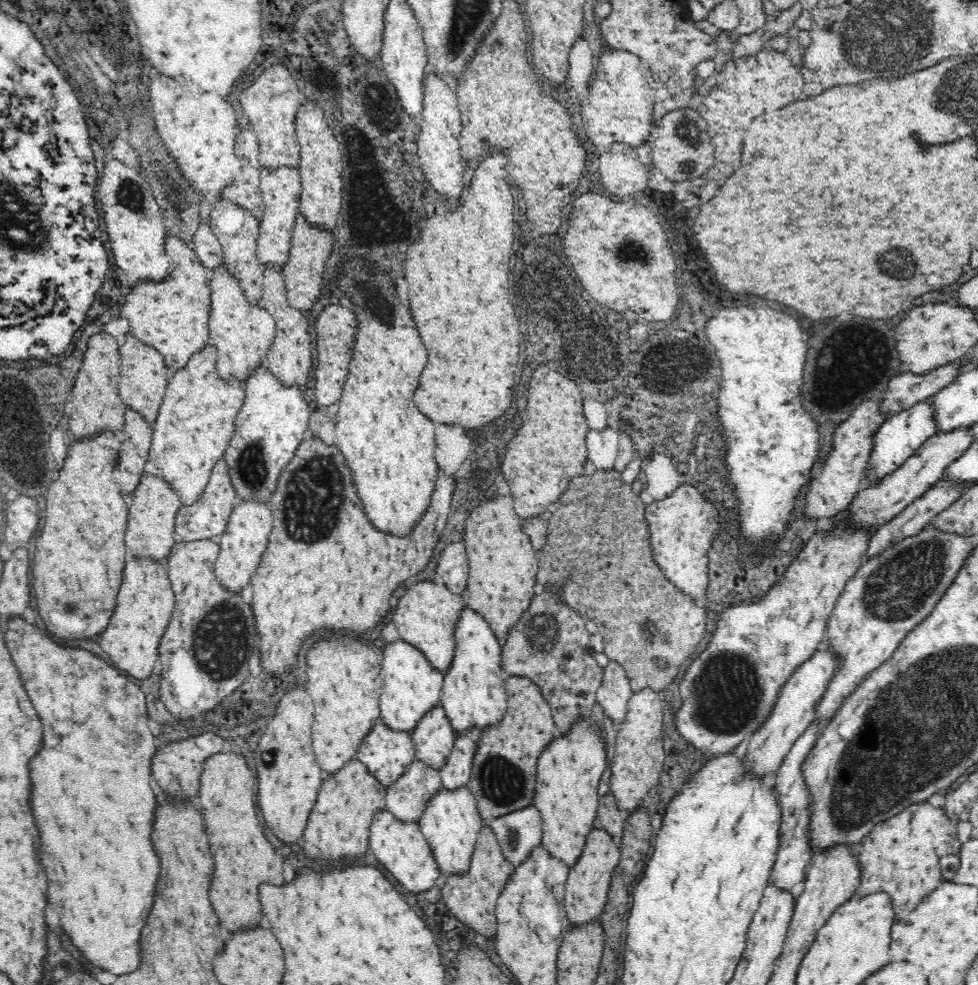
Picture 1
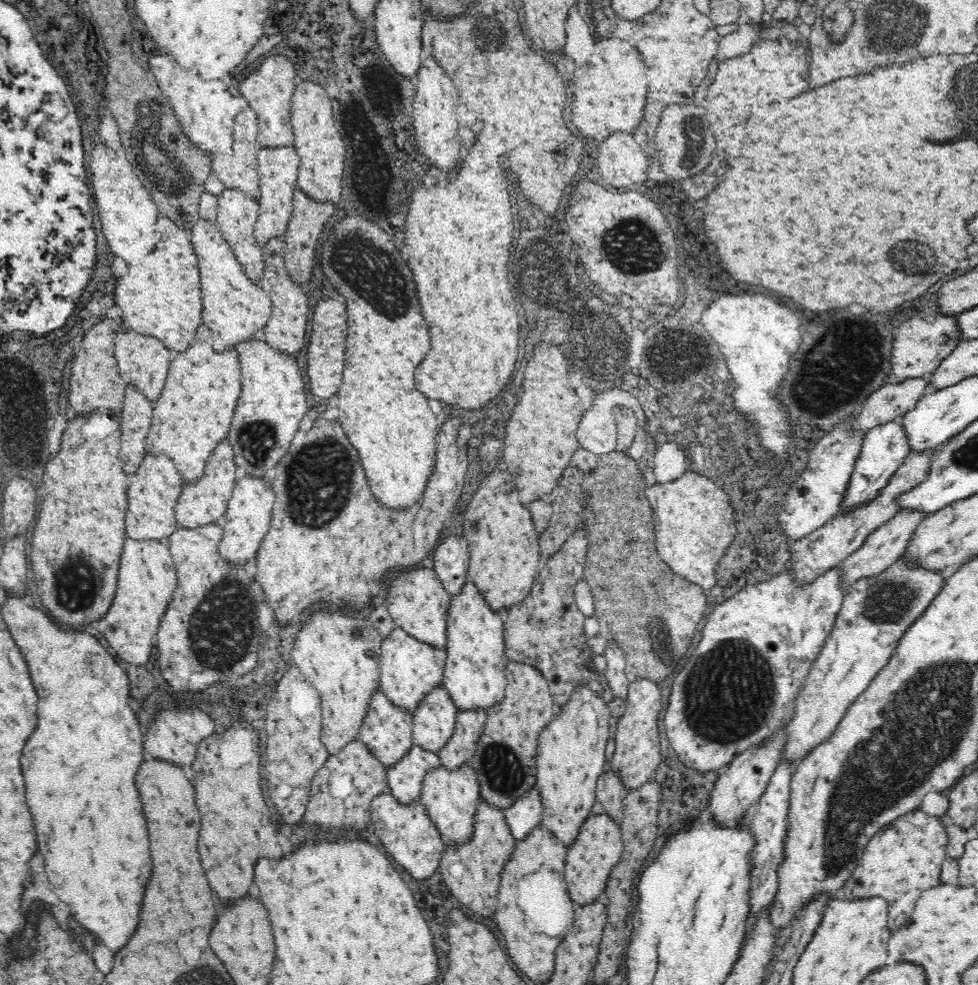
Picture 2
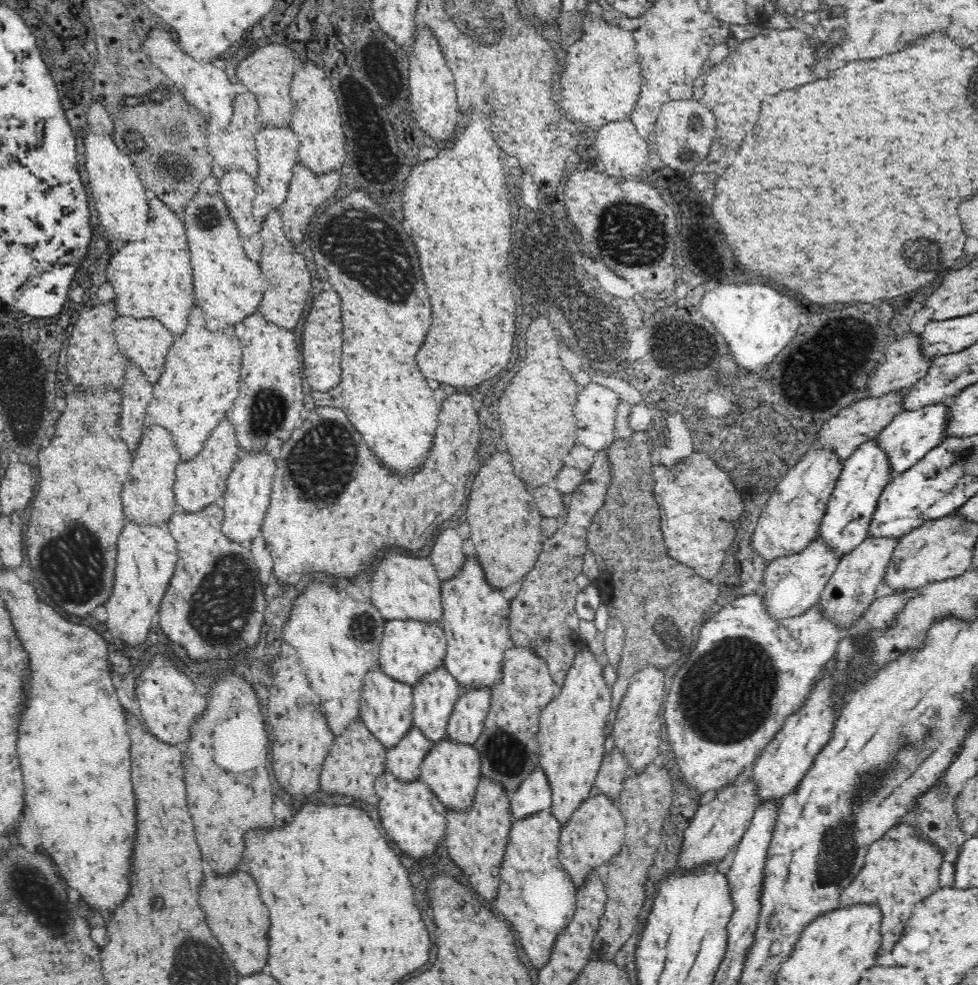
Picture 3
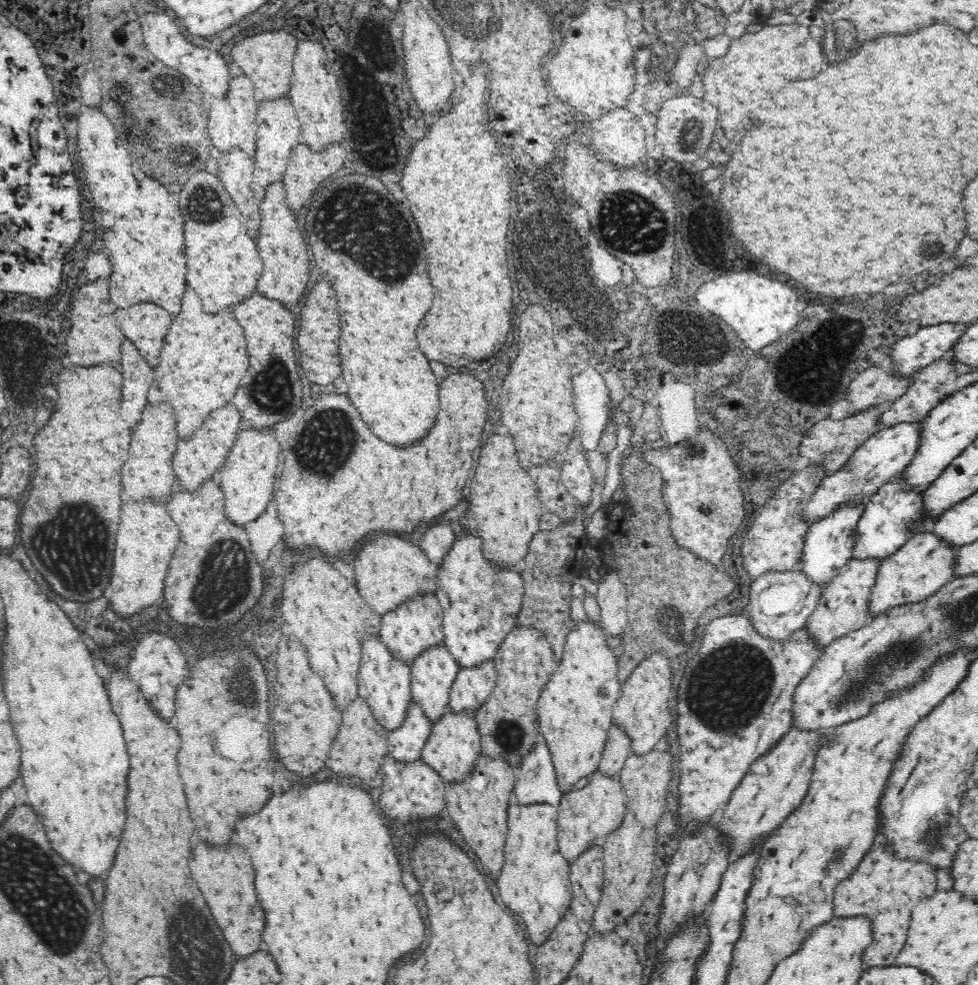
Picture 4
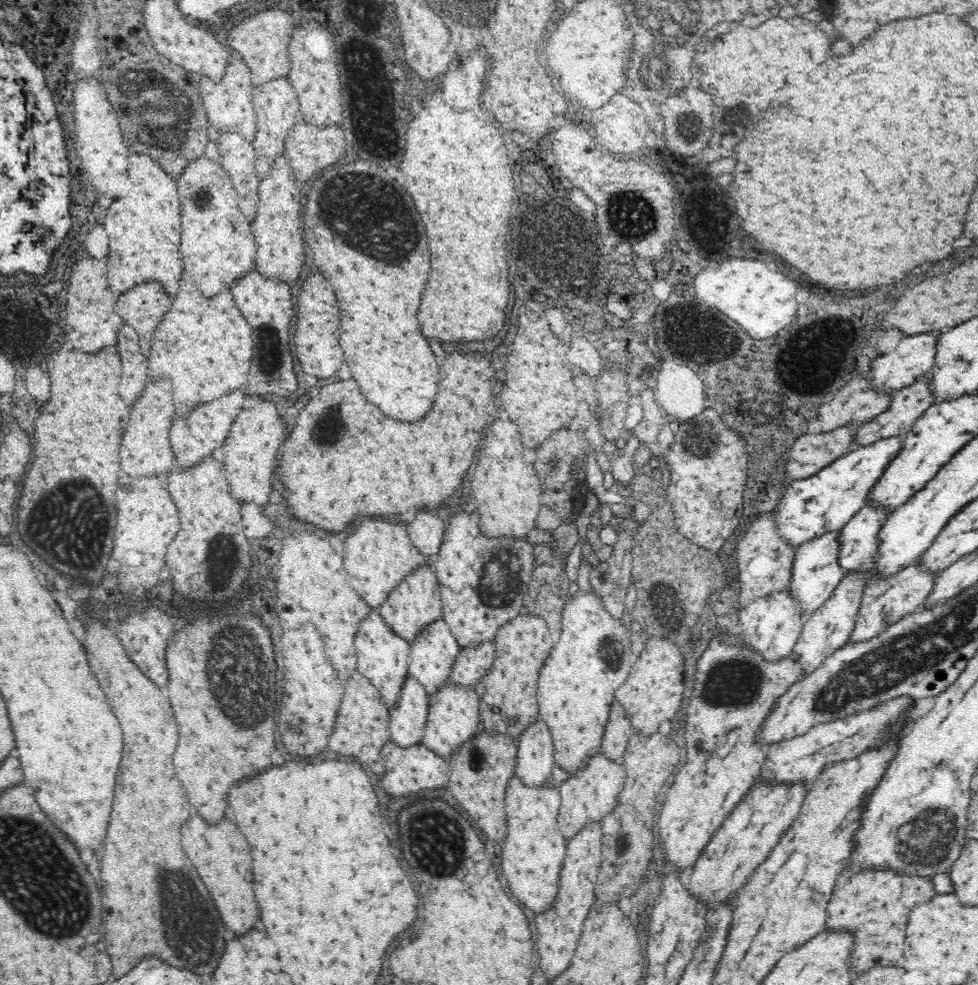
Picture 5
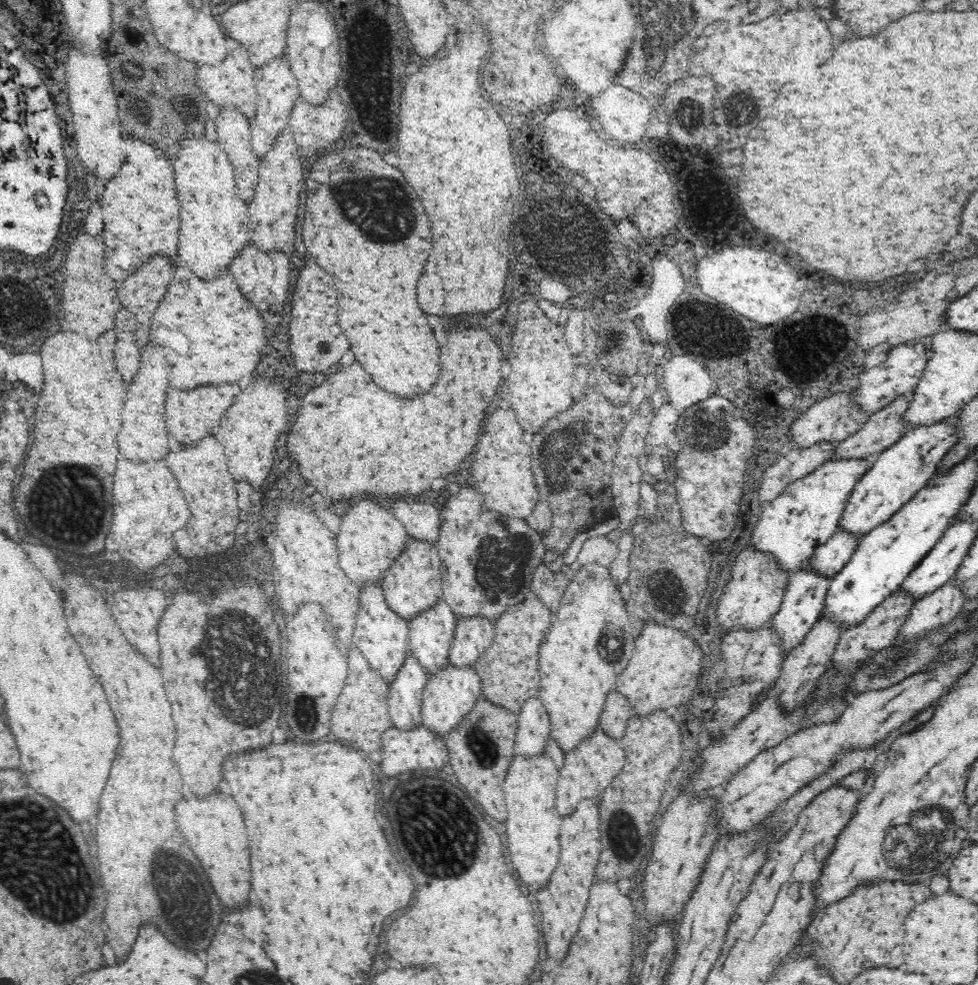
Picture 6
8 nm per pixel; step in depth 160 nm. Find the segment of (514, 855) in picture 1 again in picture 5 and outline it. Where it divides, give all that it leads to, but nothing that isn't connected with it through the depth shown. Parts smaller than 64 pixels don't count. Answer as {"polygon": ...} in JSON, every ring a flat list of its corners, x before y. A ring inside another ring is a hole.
{"polygon":[[538,716,538,720,518,738,515,773,526,778,526,782,546,782,546,778,550,778,552,764,555,764,546,722]]}

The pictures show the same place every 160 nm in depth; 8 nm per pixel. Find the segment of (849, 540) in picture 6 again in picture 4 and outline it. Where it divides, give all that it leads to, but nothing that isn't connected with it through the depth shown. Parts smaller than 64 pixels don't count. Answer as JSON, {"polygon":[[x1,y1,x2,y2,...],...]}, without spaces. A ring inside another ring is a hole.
{"polygon":[[896,476,885,486,877,490,874,496,864,502,862,514,855,522,853,536,852,559,880,560,895,554,903,544,910,540,909,522,923,517,921,493,904,489,902,477]]}

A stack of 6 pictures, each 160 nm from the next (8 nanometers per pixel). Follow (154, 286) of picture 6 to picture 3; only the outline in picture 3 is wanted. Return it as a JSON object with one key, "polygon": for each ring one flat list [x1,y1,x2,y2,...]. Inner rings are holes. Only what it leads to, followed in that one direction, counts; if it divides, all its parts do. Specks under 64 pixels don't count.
{"polygon":[[122,318,113,320,118,347,128,358,134,358,150,382,158,380,164,366,166,350,174,342,174,334,158,318]]}

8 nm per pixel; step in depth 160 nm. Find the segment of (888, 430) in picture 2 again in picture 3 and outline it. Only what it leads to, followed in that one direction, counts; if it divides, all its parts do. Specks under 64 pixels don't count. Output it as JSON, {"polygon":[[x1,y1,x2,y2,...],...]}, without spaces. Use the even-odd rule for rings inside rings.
{"polygon":[[876,440,862,444,843,463,841,474,836,480,820,519,816,539,819,538,821,544,840,560,858,549,867,538,867,526,878,497,884,486,892,482,893,477,889,471,889,462,876,445]]}

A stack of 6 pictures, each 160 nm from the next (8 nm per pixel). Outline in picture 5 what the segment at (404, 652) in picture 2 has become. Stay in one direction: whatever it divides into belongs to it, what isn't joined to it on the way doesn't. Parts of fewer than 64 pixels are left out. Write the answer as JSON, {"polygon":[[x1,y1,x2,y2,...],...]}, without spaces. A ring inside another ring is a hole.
{"polygon":[[431,561,406,573,399,582,400,584,396,584,394,590,390,590,380,610,382,614,386,614,384,621,394,626,394,630,398,630,398,634,402,634,406,641,412,642,414,634,417,635,428,623,443,616,440,583]]}

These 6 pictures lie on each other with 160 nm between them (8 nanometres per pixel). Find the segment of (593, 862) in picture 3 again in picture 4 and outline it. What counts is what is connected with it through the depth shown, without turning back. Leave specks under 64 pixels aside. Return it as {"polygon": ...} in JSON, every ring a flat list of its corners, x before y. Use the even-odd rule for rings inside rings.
{"polygon":[[594,770,590,774,588,784,584,788,562,793,562,800,558,804,560,816,557,820,557,839,560,851,568,862,570,862,570,858,576,858,578,850,583,851,586,848,586,842,592,842,596,836,601,841,622,822,626,799,620,778,606,776,600,770]]}

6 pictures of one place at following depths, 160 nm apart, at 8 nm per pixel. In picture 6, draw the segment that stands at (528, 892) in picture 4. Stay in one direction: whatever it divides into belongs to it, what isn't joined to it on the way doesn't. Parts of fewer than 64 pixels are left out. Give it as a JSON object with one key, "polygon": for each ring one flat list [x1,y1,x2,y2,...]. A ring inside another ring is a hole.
{"polygon":[[515,754,509,762,503,784,507,808,504,824,508,834,508,850,520,878,534,890,540,888,542,882,546,882,546,878,550,878,554,866,559,861,559,836,563,816,558,812,555,795,558,777,558,768,548,754]]}

